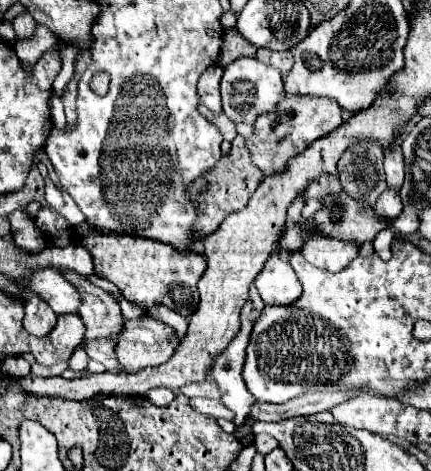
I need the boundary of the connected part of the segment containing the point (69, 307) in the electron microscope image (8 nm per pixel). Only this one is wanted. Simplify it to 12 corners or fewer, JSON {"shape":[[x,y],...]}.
{"shape":[[41,269],[29,285],[59,313],[77,313],[81,293],[59,271]]}

